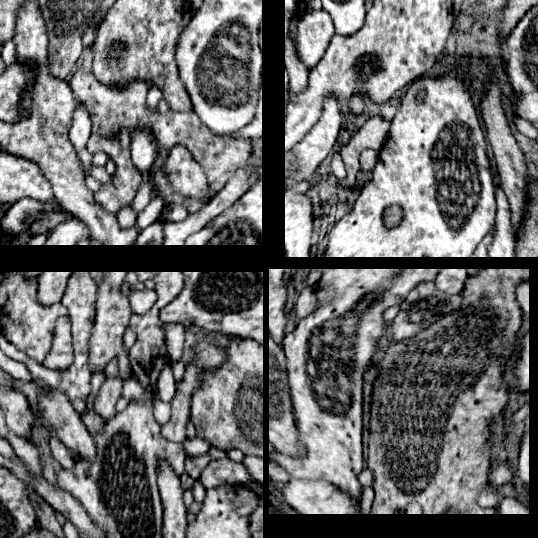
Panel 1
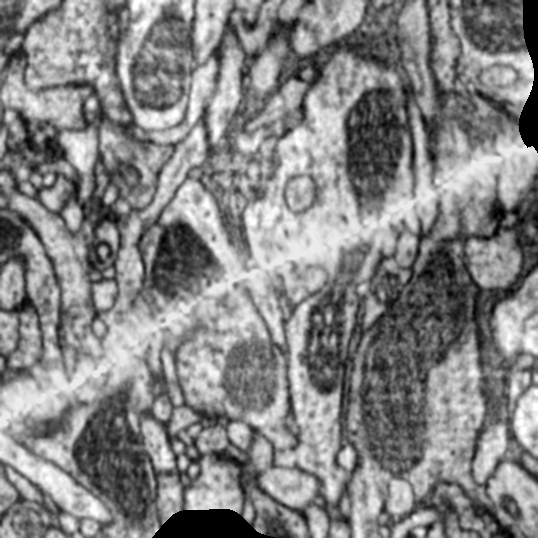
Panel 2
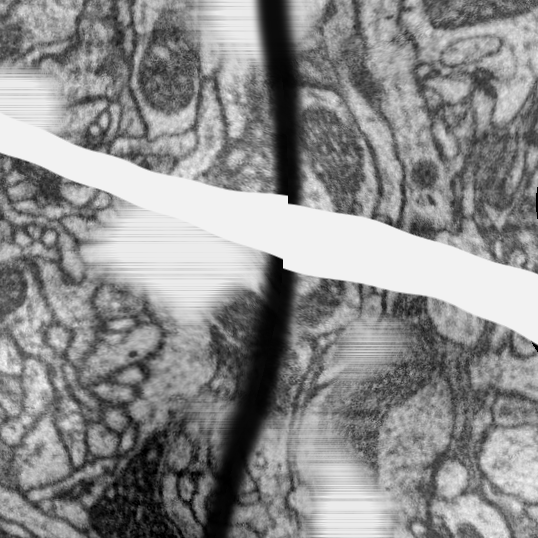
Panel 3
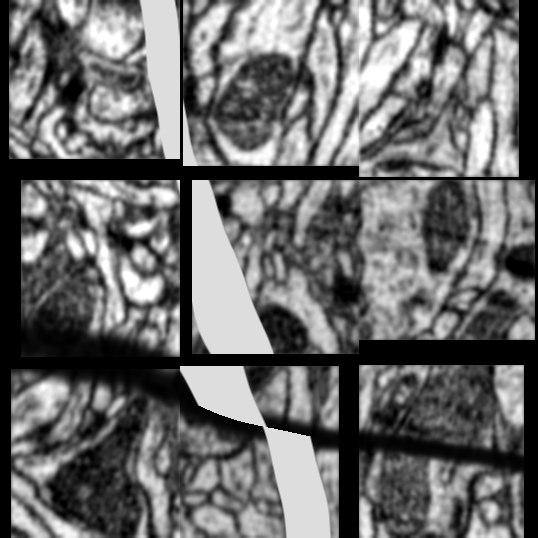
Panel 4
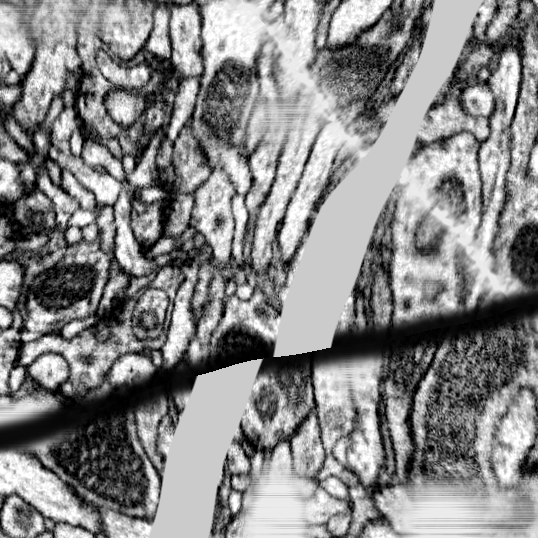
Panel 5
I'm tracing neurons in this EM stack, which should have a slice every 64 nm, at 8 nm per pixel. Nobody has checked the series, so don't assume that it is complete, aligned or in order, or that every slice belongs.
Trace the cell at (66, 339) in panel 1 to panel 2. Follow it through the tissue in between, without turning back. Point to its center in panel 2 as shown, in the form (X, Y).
(30, 348)

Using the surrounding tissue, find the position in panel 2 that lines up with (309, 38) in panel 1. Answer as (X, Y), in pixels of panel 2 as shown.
(212, 9)

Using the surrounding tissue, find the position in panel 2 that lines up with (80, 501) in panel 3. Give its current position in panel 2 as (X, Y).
(59, 437)

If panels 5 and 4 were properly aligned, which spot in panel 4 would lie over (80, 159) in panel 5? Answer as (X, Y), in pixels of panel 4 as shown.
(64, 142)

